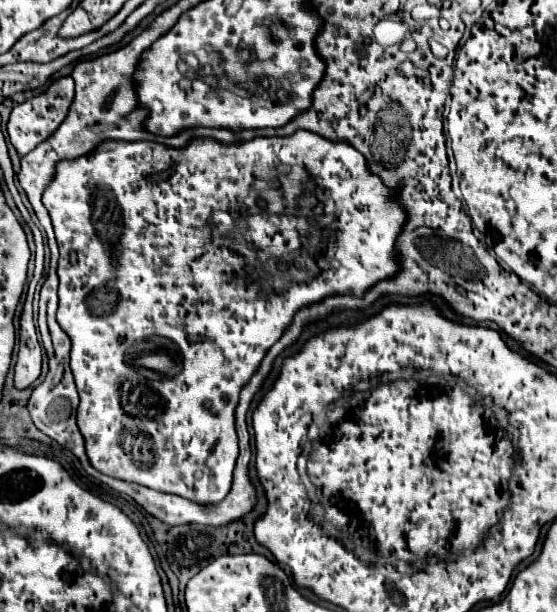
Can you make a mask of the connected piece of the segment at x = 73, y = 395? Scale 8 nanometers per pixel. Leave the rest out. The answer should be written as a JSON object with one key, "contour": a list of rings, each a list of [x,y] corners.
{"contour":[[[39,383],[33,393],[31,393],[31,399],[27,403],[29,407],[29,413],[33,423],[45,433],[49,435],[51,439],[55,439],[59,445],[67,447],[69,451],[73,451],[77,457],[83,457],[85,459],[85,443],[83,443],[83,435],[77,427],[77,419],[75,419],[75,409],[79,405],[79,393],[77,393],[77,387],[75,383]]]}

